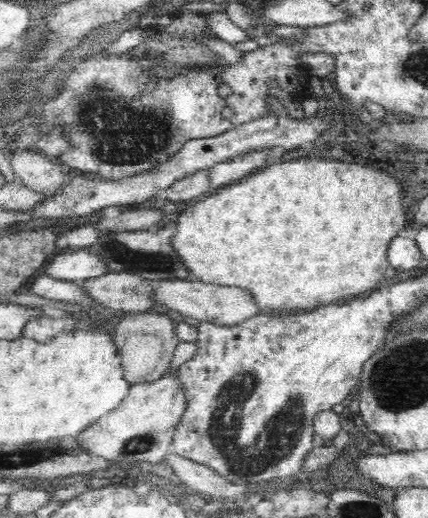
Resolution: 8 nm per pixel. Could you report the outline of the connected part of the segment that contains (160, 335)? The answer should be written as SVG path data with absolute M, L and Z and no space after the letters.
M137 311L122 313L120 322L113 327L114 341L121 356L122 368L124 368L124 378L129 379L130 384L156 382L171 367L173 354L181 341L177 338L176 327L166 314L158 312Z

